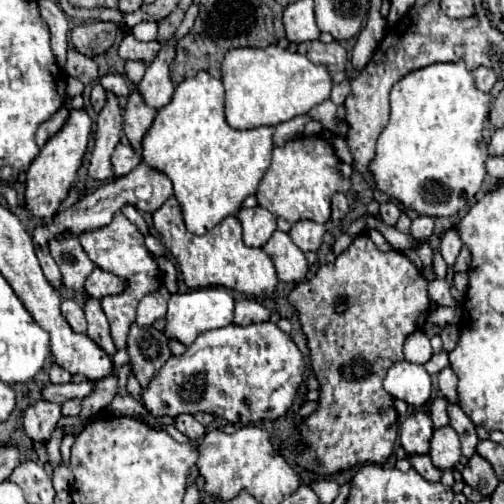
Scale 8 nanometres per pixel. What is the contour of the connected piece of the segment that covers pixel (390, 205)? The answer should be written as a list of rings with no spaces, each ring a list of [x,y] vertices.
[[[384,202],[384,204],[380,204],[380,218],[382,218],[386,224],[396,224],[398,216],[400,216],[400,210],[398,210],[398,206],[396,206],[394,202]]]

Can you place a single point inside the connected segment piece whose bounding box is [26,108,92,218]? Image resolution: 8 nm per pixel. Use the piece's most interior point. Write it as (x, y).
(51, 174)

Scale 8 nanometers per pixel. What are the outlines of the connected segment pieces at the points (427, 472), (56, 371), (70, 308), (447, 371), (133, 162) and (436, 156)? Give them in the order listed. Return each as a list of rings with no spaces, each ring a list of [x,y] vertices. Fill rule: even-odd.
[[[408,456],[408,460],[410,460],[410,464],[412,464],[412,468],[424,478],[424,480],[428,480],[428,482],[440,482],[440,476],[442,476],[442,472],[432,464],[432,460],[430,460],[430,456]]]
[[[54,364],[52,368],[50,368],[50,382],[52,384],[64,384],[64,382],[68,382],[70,380],[70,372],[66,372],[64,368],[60,368],[58,364]]]
[[[64,300],[62,302],[62,314],[68,320],[68,324],[72,326],[74,332],[86,332],[86,318],[84,318],[84,310],[74,302],[74,300]]]
[[[446,366],[446,368],[438,374],[438,384],[440,384],[440,392],[442,392],[450,402],[458,402],[458,396],[456,396],[458,378],[456,378],[456,374],[452,372],[450,366]]]
[[[118,144],[112,154],[112,166],[116,176],[126,176],[132,168],[140,164],[140,156],[134,152],[130,144]]]
[[[464,60],[436,62],[426,68],[414,70],[394,84],[390,92],[390,122],[378,138],[376,158],[370,164],[376,186],[424,216],[452,216],[466,208],[482,186],[486,174],[486,160],[492,158],[484,142],[484,120],[492,112],[494,96],[476,90],[472,72]]]

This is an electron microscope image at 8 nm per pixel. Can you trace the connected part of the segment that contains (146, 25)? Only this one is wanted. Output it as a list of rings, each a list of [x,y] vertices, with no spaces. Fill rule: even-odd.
[[[140,22],[132,28],[132,34],[136,40],[142,40],[142,42],[158,40],[158,24],[156,22]]]

